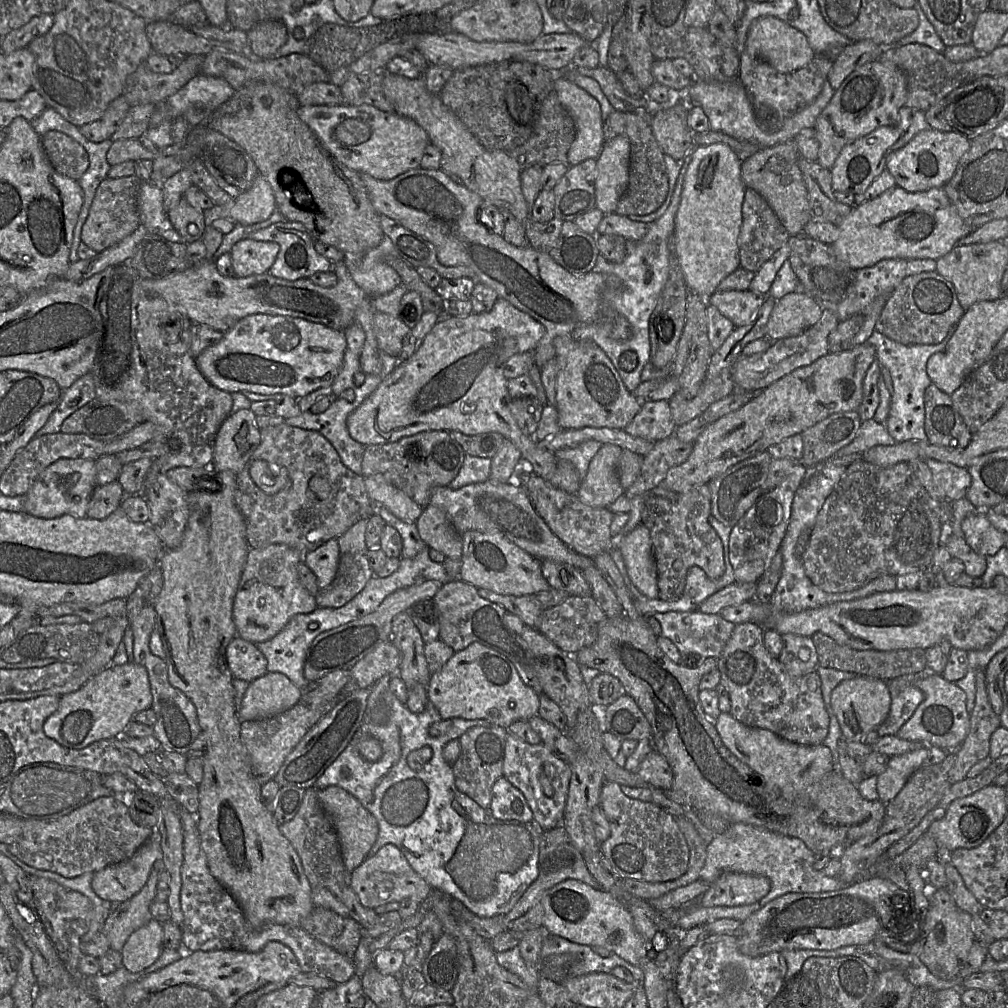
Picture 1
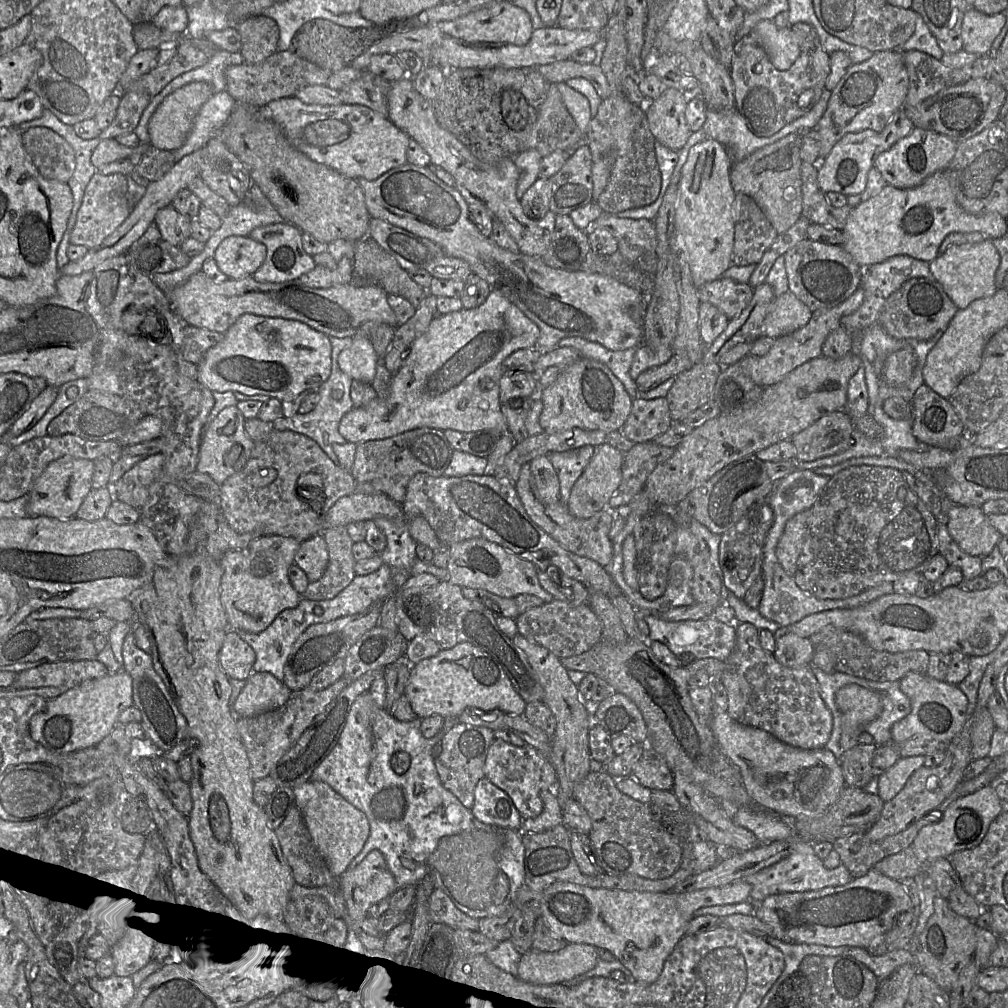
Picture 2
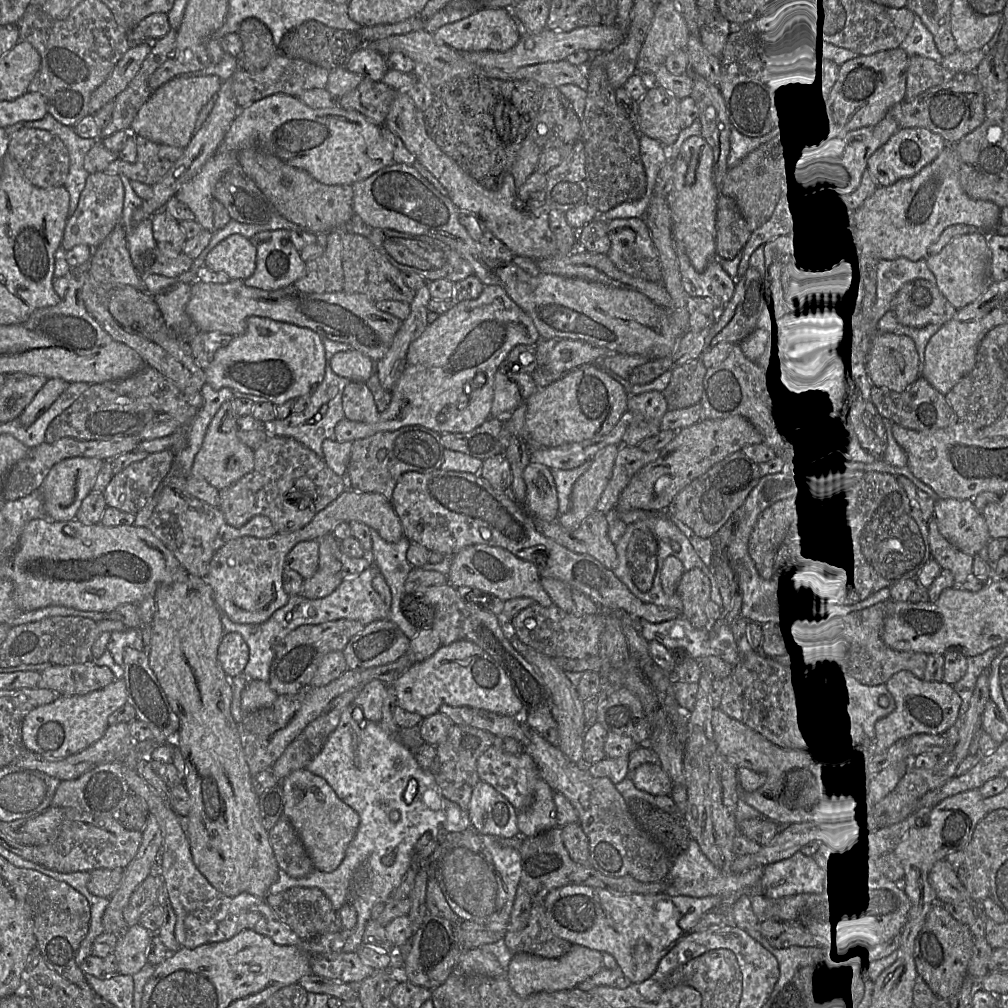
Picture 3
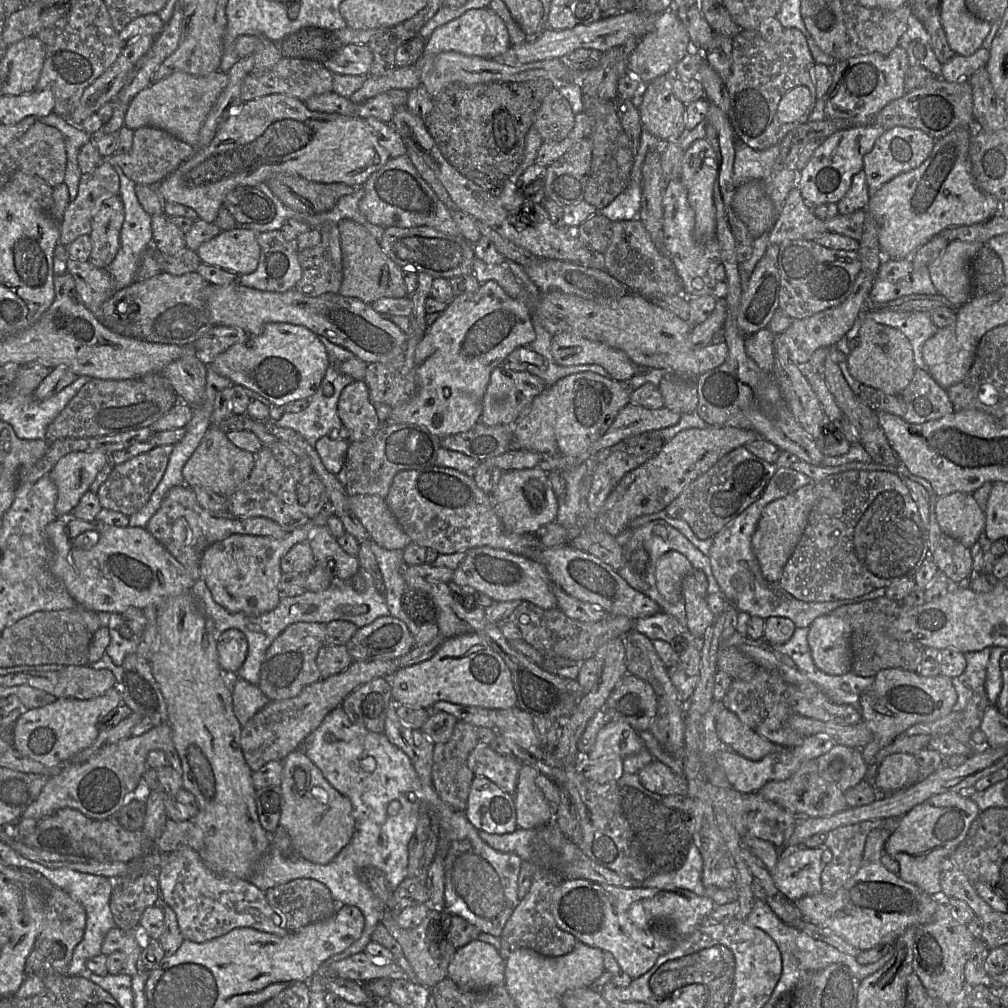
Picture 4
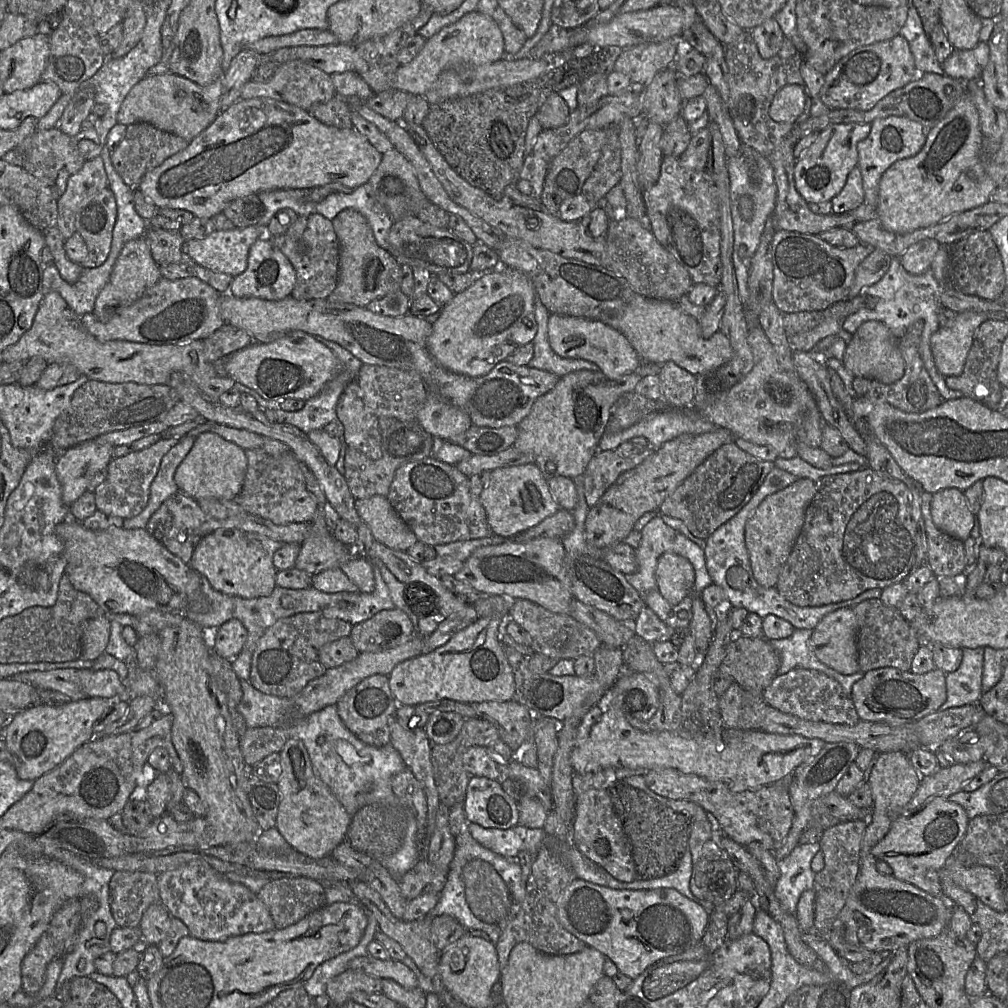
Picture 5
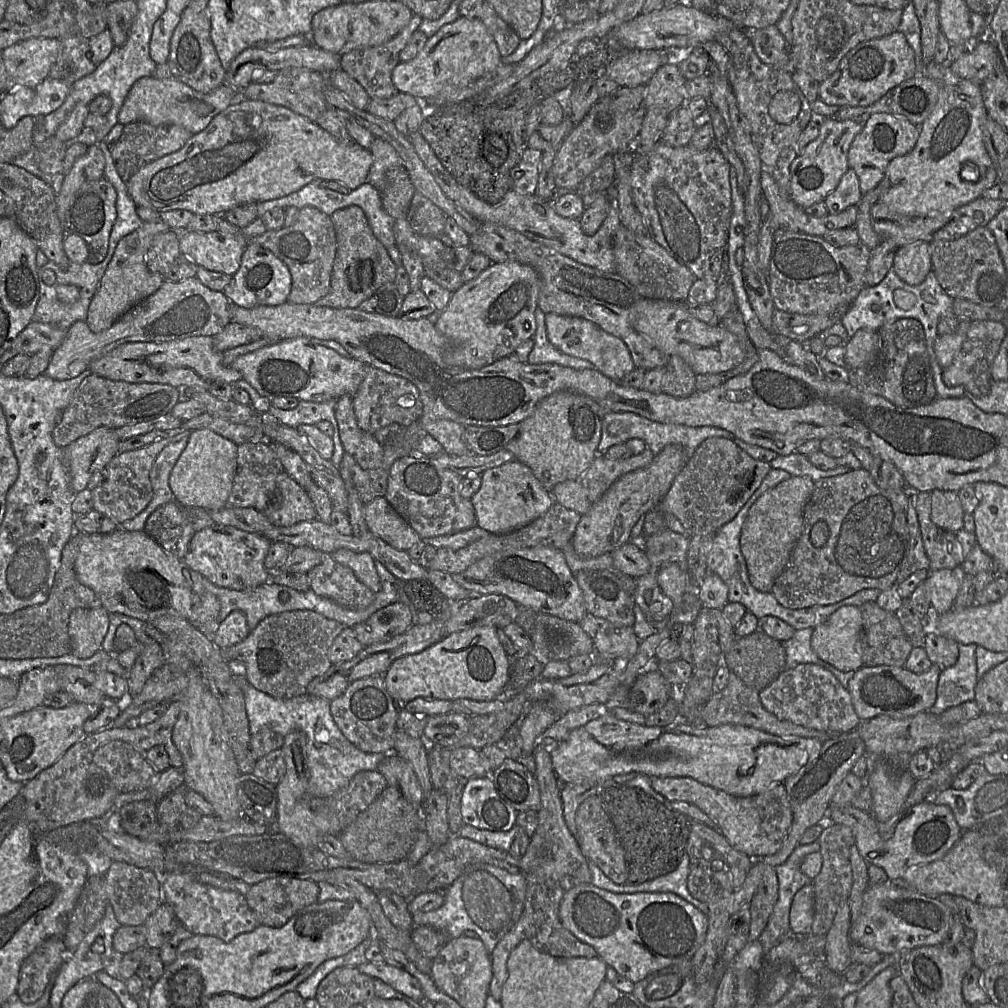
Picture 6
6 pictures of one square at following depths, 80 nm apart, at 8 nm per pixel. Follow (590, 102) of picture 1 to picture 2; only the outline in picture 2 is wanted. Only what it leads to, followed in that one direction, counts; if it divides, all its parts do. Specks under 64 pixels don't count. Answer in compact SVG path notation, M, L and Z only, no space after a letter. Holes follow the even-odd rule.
M566 82L557 83L556 86L560 92L563 104L582 134L581 142L575 144L571 150L565 151L567 156L570 156L579 146L584 145L584 136L593 115L589 100L583 94L569 87Z

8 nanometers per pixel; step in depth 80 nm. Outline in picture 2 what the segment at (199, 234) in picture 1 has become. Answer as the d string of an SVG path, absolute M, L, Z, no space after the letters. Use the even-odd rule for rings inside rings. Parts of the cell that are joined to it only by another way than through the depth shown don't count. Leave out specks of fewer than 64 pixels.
M172 205L161 209L155 216L161 239L173 246L180 246L191 235L192 219L180 214Z

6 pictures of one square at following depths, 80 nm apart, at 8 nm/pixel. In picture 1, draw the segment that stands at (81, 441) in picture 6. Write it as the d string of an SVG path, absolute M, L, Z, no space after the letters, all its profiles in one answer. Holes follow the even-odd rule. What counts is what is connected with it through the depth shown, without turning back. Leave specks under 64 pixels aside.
M59 459L45 468L32 483L25 494L23 513L46 519L63 515L83 518L86 516L88 503L96 486L94 460Z

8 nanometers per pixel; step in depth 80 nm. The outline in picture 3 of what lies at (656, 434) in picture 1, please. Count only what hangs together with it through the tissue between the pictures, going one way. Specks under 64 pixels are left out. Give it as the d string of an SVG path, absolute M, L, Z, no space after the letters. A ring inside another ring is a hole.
M652 390L629 395L627 410L633 418L622 437L622 443L637 446L661 431L661 420L669 408L663 393Z

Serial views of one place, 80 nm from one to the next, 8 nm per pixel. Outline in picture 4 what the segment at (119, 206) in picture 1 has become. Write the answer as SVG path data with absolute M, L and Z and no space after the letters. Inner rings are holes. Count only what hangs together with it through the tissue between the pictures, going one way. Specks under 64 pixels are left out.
M104 159L92 172L82 174L77 197L68 204L60 222L59 245L64 247L78 237L89 235L95 211L107 198L118 196L119 176Z

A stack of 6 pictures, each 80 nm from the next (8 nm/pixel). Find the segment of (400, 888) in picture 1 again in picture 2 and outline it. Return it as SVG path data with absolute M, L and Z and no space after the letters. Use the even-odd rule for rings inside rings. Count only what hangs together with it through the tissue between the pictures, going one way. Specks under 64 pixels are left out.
M379 850L371 851L359 864L354 868L347 868L339 877L339 892L352 921L363 920L373 905L387 899L397 889L394 876L387 867L383 853Z

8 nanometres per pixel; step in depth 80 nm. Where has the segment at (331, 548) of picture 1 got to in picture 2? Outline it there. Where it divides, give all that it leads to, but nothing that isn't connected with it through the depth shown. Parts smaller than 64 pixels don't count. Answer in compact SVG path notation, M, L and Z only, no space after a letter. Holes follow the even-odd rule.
M322 535L303 541L294 557L294 565L305 572L310 583L319 580L328 566L329 554Z

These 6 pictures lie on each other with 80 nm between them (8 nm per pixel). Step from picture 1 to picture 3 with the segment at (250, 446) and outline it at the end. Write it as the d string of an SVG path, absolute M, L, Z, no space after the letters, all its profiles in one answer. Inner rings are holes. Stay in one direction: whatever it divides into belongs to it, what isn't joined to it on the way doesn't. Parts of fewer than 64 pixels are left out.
M224 402L213 417L190 471L190 475L204 479L219 491L237 482L254 468L254 450L237 437L239 416L232 402Z

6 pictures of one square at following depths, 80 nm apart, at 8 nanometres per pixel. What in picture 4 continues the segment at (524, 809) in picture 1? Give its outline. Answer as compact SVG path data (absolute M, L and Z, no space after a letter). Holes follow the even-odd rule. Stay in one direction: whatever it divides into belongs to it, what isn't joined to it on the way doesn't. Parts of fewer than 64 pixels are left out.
M485 777L473 779L464 813L479 831L508 834L518 828L514 795L504 792Z

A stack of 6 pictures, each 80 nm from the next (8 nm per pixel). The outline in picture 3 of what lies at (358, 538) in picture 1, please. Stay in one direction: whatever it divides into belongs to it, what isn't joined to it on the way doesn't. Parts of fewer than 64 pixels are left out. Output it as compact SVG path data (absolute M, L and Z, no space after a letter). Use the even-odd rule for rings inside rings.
M330 533L320 537L318 544L318 569L311 578L304 580L300 591L300 595L311 600L330 595L344 579L339 560L340 541Z

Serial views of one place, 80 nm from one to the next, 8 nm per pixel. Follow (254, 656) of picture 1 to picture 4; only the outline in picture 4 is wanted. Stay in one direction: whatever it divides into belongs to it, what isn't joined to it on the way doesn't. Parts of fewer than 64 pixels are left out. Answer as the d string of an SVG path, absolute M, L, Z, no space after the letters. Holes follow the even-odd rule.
M230 628L218 634L218 662L226 675L236 675L245 661L247 649L246 637L240 630Z

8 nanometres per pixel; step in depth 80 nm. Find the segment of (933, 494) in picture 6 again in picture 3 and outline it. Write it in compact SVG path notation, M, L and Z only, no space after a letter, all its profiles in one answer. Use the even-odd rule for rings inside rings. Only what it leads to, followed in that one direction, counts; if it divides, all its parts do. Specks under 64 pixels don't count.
M937 499L934 505L934 518L941 535L962 552L971 556L981 552L991 540L985 518L974 505L973 499Z

